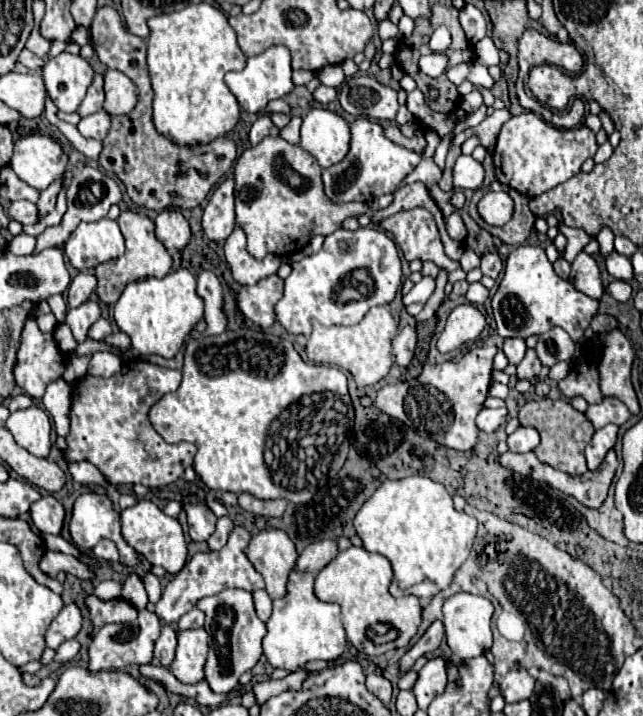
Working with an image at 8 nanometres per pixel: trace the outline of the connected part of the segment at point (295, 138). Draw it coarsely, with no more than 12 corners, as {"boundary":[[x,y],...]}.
{"boundary":[[293,116],[281,130],[281,138],[299,144],[301,118]]}

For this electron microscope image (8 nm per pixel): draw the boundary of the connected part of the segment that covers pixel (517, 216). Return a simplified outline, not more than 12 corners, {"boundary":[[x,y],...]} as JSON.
{"boundary":[[497,182],[489,190],[505,190],[515,200],[513,218],[497,230],[505,244],[523,244],[535,216],[525,194]]}

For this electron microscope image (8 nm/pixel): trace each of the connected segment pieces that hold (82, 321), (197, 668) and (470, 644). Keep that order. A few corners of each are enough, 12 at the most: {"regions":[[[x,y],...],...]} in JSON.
{"regions":[[[87,300],[67,310],[67,324],[77,342],[87,340],[91,324],[101,318],[99,304]],[[205,628],[177,634],[169,670],[183,684],[203,680]],[[459,592],[443,604],[447,644],[457,658],[493,644],[493,604]]]}

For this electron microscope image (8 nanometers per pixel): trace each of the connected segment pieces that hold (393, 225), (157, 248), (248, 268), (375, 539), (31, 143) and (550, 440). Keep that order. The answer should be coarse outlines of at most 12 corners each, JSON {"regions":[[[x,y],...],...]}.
{"regions":[[[413,208],[379,226],[395,238],[409,262],[435,262],[453,272],[427,210]],[[117,218],[125,258],[95,268],[95,294],[115,304],[141,278],[163,278],[171,256],[151,218]],[[237,226],[225,242],[225,258],[239,284],[255,284],[279,270],[269,254],[257,262],[245,250]],[[427,476],[383,480],[353,526],[393,596],[433,598],[477,520]],[[53,138],[15,142],[9,166],[35,190],[65,174],[69,158]],[[531,400],[521,426],[539,432],[535,456],[561,472],[585,474],[593,438],[567,400]]]}

